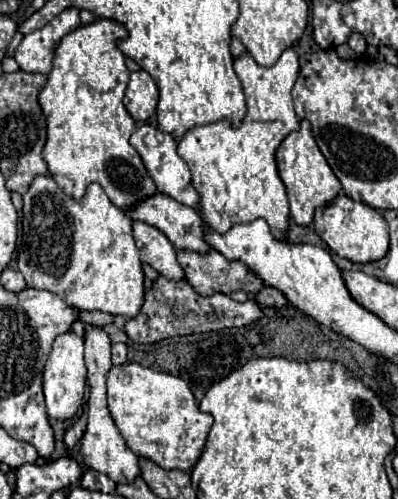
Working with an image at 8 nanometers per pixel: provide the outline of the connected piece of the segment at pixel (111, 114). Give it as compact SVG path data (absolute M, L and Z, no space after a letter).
M96 19L64 35L56 47L48 83L38 95L48 121L48 139L42 155L50 175L74 199L84 195L86 185L98 183L120 209L128 209L132 203L156 193L140 155L128 143L136 129L136 121L122 103L130 71L116 45L126 35L126 27L114 19Z

